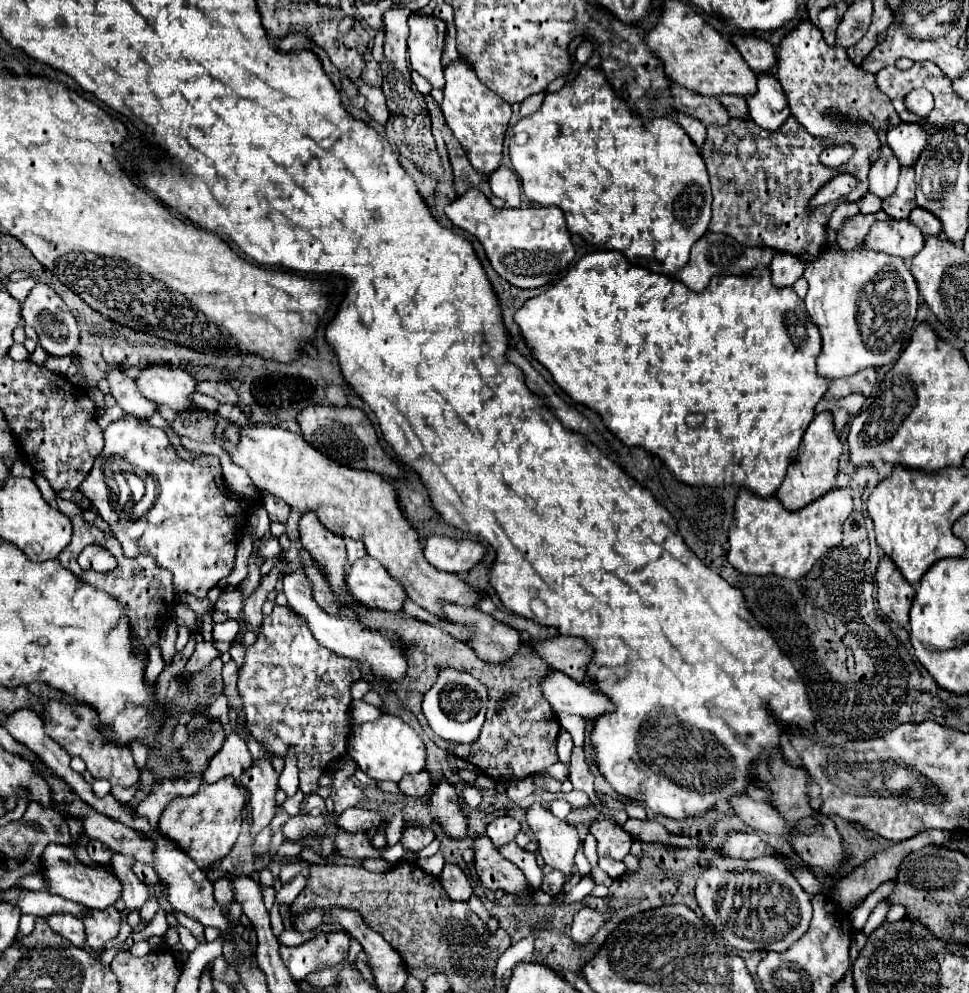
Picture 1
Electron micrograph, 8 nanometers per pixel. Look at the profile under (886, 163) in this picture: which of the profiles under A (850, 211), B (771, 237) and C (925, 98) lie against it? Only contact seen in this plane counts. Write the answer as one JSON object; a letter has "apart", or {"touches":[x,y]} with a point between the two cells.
{"A":"apart","B":{"touches":[868,177]},"C":"apart"}

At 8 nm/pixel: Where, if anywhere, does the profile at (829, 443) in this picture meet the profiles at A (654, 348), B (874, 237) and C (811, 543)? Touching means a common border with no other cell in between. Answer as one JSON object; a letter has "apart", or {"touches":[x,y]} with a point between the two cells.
{"A":{"touches":[796,455]},"B":"apart","C":{"touches":[802,507]}}

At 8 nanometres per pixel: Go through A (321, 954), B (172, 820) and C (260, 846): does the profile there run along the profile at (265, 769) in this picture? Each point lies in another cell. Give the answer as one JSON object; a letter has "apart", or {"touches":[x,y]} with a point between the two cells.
{"A":"apart","B":{"touches":[248,794]},"C":{"touches":[261,829]}}

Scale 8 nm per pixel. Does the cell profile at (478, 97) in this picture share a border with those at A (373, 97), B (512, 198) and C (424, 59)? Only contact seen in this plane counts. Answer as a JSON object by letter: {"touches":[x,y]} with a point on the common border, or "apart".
{"A":"apart","B":{"touches":[492,171]},"C":{"touches":[444,78]}}

